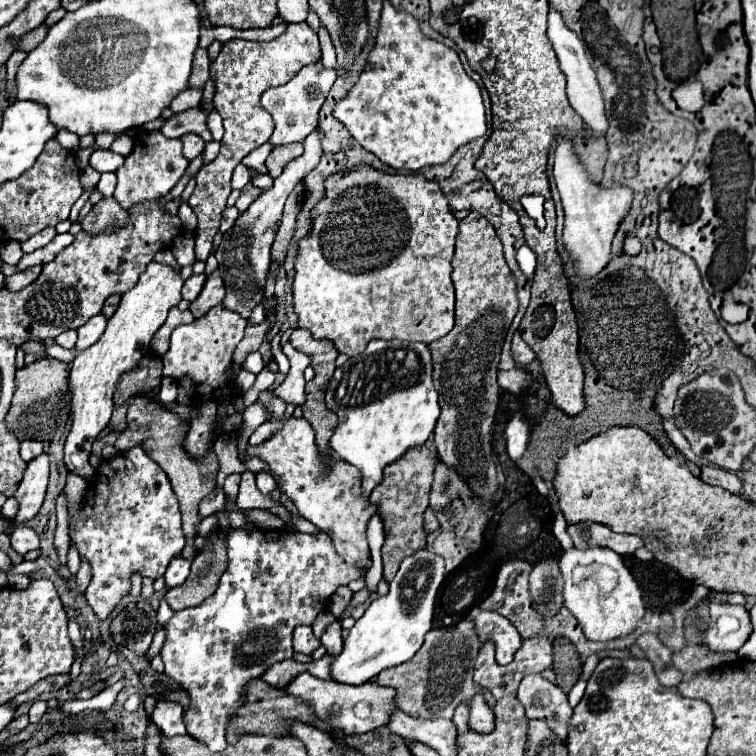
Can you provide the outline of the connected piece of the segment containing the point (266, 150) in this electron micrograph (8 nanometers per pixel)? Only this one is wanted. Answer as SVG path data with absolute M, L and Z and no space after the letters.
M264 143L257 149L251 151L251 153L243 159L242 163L249 168L254 168L261 174L267 174L268 170L265 161L273 149L271 147L273 146L270 143Z

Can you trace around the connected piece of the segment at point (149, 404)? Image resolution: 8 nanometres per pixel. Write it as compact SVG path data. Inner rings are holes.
M135 397L127 409L127 427L120 433L114 446L118 452L122 453L135 445L143 445L145 451L155 459L155 463L159 463L159 467L167 473L167 477L173 485L173 491L181 503L183 531L187 535L187 543L181 551L181 557L193 559L197 555L193 539L195 539L197 527L199 527L199 503L215 487L215 481L217 481L215 477L217 477L219 465L217 465L217 457L213 451L205 459L201 459L201 463L197 463L195 459L189 459L189 455L183 449L185 431L187 431L185 425L181 425L179 419L173 413L169 413L167 409L163 409L157 401L153 401L149 397Z

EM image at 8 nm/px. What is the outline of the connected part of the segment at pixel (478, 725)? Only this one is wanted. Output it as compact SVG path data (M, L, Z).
M475 695L469 701L469 725L471 725L471 731L477 731L477 733L491 733L495 729L493 709L487 707L483 695Z

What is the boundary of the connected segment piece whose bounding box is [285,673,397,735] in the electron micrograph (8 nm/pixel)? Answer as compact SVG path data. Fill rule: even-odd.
M301 673L299 679L293 679L285 691L293 697L299 697L299 699L307 701L321 721L329 723L337 731L345 731L347 735L367 733L367 731L385 727L389 723L391 715L397 711L395 689L381 687L373 681L365 683L365 685L359 685L359 687L351 687L351 685L345 685L345 683L323 681L323 679L315 679L309 673Z

